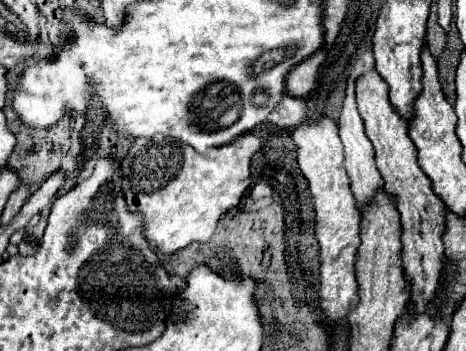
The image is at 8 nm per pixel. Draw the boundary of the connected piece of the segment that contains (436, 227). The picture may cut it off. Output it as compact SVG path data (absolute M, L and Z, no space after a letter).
M372 70L372 72L364 74L362 78L358 78L358 82L356 82L356 102L358 102L358 112L360 112L362 120L364 120L366 136L370 138L370 142L374 144L374 150L376 150L376 166L378 166L382 178L384 178L384 192L388 192L388 196L394 198L396 208L400 212L400 222L402 222L402 268L404 268L406 282L412 286L410 304L414 306L414 314L422 314L426 310L428 302L436 296L436 288L440 284L442 258L444 258L442 234L444 234L444 228L446 228L444 204L432 192L432 184L430 184L428 176L420 170L420 166L416 162L416 146L412 144L412 140L408 136L408 124L392 108L392 104L388 100L388 86L386 86L386 82L380 78L380 74L376 70Z

